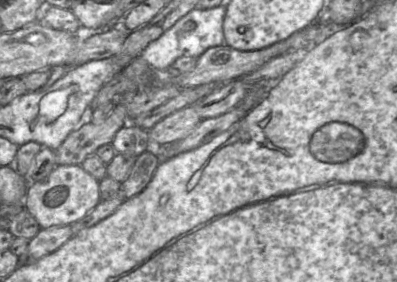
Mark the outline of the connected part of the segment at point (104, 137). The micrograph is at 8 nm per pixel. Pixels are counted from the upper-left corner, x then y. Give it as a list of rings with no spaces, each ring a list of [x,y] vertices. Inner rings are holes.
[[[116,103],[110,116],[100,124],[85,119],[55,151],[57,165],[81,165],[88,156],[95,154],[99,147],[112,143],[116,133],[127,123],[127,111],[122,103]]]

